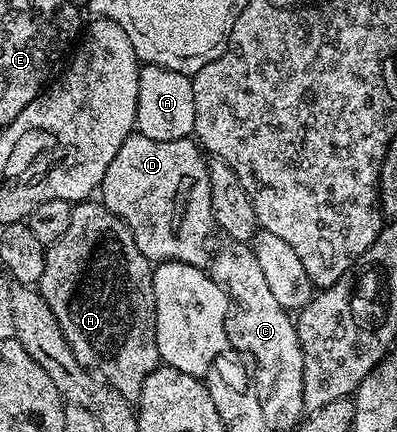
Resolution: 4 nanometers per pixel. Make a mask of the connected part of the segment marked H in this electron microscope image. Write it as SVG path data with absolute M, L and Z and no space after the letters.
M83 200L73 207L68 230L54 243L46 246L44 272L36 284L42 299L52 308L52 316L60 324L68 340L68 348L83 368L98 375L131 404L137 403L144 380L160 364L156 344L156 296L154 266L136 248L132 232L107 206L98 200Z

